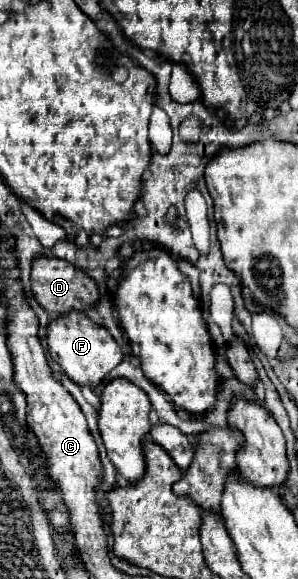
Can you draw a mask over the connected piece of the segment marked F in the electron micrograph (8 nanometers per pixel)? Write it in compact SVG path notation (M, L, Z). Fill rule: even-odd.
M70 312L68 316L60 316L58 320L54 320L48 326L46 342L54 362L58 362L64 374L78 386L96 388L104 380L104 376L122 362L122 350L112 334L80 312Z

